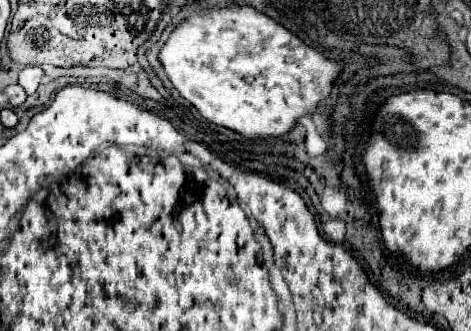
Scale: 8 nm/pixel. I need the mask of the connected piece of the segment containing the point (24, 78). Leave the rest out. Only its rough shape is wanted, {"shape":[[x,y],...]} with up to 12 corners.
{"shape":[[25,67],[19,85],[33,95],[41,83],[41,67]]}

